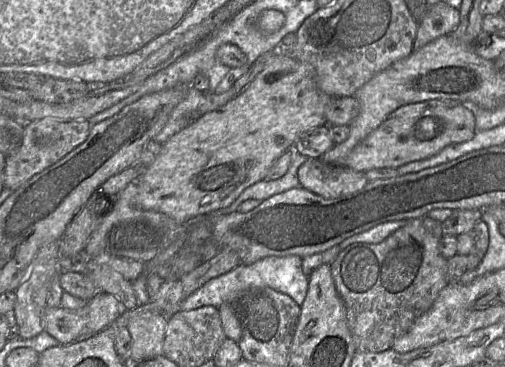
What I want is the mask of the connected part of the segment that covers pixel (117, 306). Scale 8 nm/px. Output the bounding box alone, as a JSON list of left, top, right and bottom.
[44,293,125,345]

